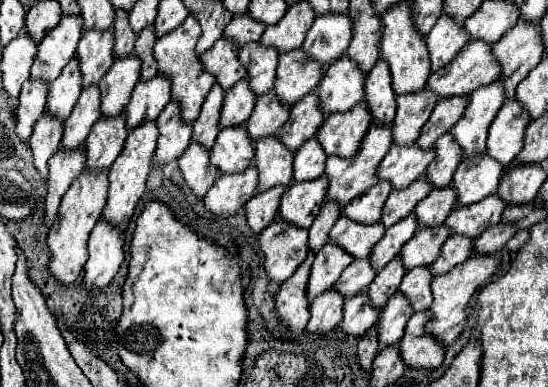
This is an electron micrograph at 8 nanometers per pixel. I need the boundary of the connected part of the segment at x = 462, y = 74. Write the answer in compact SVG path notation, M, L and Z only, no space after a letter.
M481 39L469 41L455 59L441 71L431 73L427 85L441 97L471 95L477 87L497 81L497 63L493 63L491 43L481 43Z

